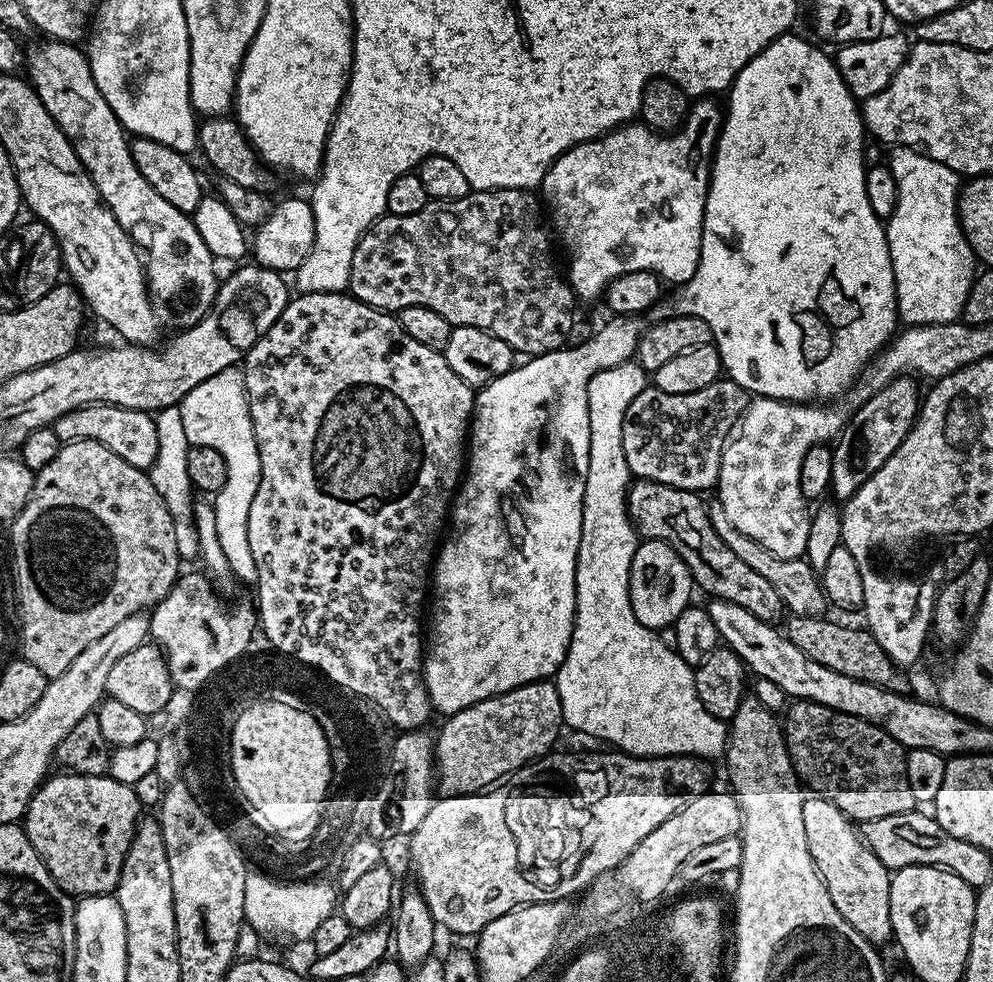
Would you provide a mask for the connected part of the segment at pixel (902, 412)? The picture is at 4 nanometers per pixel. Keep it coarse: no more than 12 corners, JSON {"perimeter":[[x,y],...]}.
{"perimeter":[[887,381],[856,412],[861,472],[833,473],[830,492],[850,499],[916,423],[922,388]]}

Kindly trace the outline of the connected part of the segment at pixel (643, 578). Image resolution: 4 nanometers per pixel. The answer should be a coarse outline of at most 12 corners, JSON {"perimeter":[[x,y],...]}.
{"perimeter":[[664,540],[637,543],[628,583],[647,628],[675,624],[694,593]]}

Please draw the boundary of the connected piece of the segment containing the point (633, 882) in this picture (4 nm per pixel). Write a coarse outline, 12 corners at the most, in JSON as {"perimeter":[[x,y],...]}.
{"perimeter":[[731,791],[689,799],[624,860],[624,884],[659,901],[688,854],[737,835]]}

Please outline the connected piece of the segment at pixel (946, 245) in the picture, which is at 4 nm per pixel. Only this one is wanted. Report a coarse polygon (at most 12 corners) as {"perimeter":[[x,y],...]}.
{"perimeter":[[893,145],[897,317],[959,321],[976,255],[958,174]]}

